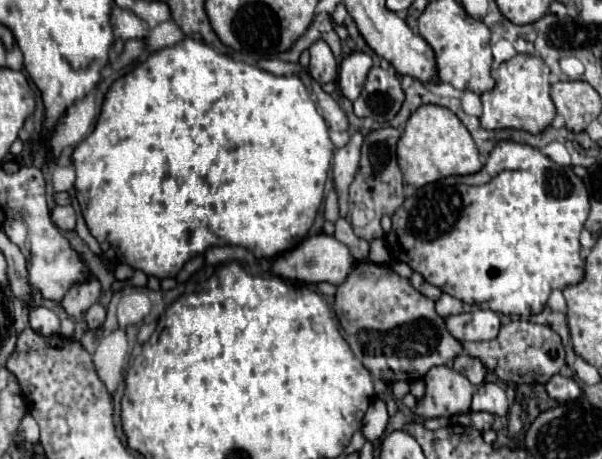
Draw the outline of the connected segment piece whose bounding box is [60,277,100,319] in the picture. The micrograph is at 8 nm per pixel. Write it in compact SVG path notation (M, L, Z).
M92 277L90 281L86 281L86 283L78 285L78 287L72 287L72 289L66 293L66 297L64 297L64 301L62 301L60 305L62 305L62 309L64 309L70 317L78 319L78 317L82 317L94 303L98 303L98 299L100 299L100 283L98 283L96 277Z

